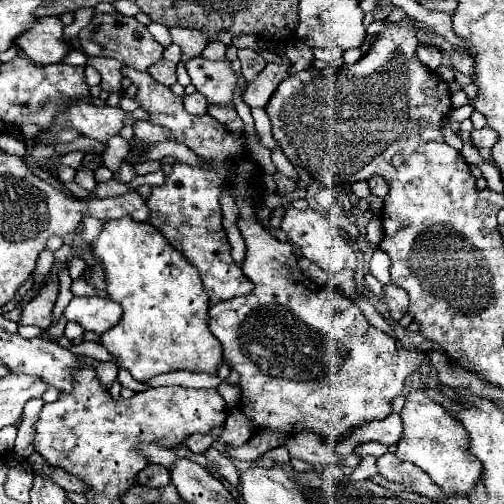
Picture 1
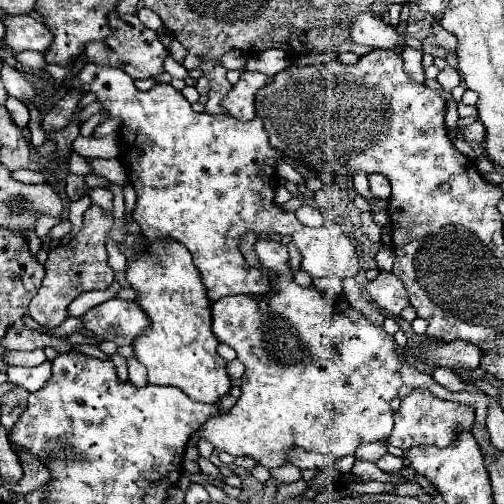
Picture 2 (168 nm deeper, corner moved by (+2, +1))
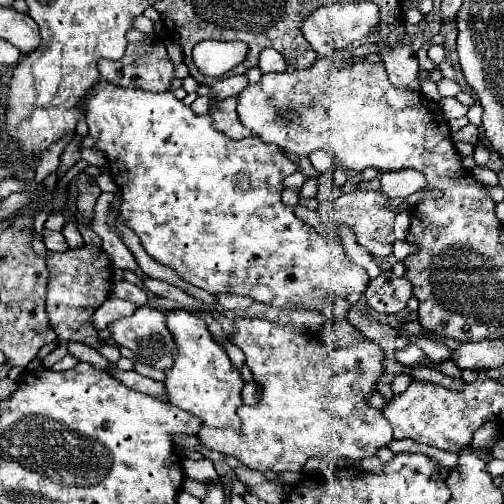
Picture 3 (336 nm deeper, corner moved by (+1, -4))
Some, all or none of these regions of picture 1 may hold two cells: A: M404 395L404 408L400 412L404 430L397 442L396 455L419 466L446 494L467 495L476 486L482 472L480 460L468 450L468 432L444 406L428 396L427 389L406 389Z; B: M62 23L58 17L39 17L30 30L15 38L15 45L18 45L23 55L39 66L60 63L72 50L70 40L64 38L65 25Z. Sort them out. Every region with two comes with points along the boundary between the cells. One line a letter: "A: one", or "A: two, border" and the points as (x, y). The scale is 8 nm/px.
A: one
B: one

